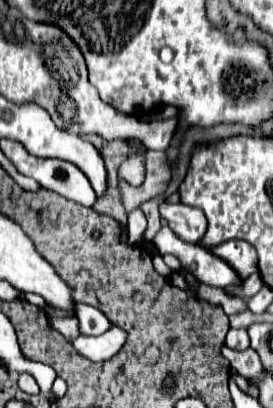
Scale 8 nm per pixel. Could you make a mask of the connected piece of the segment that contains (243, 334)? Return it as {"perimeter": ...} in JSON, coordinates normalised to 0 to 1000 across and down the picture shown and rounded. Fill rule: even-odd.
{"perimeter":[[[842,804],[835,809],[835,824],[828,824],[828,848],[850,853],[850,858],[901,858],[916,848],[916,828],[908,828],[908,814],[886,804],[886,809],[857,809]]]}

